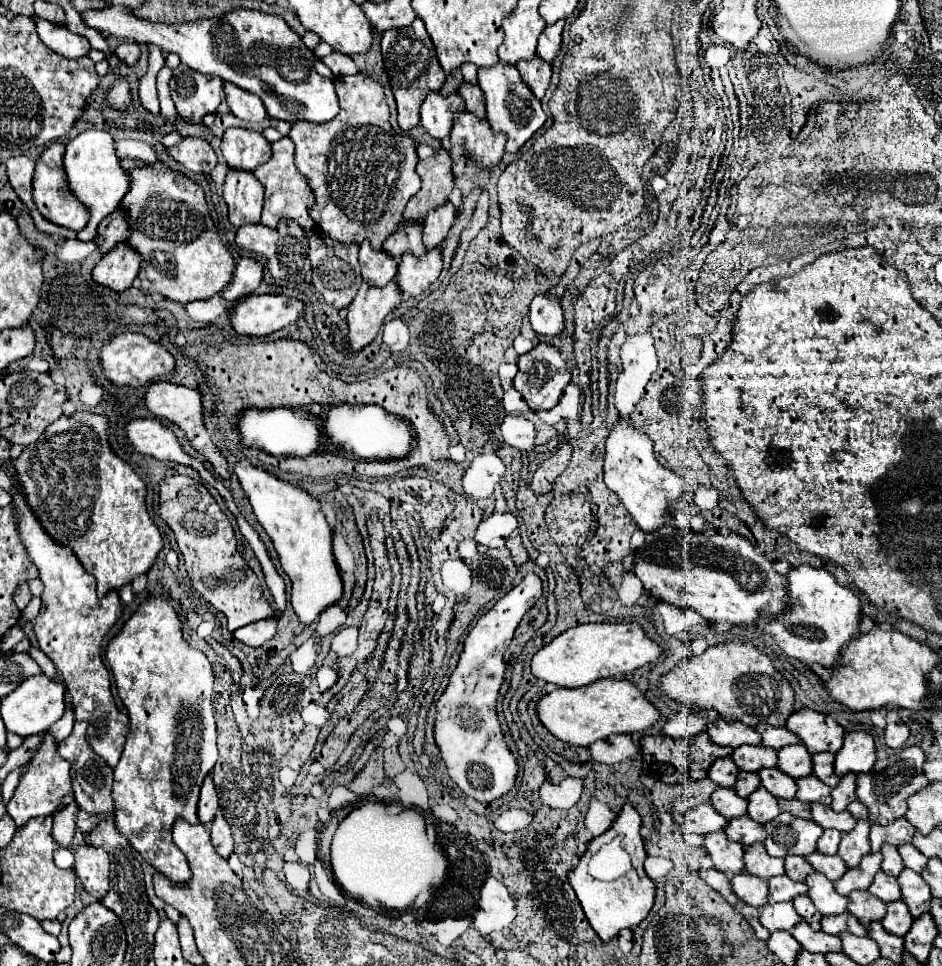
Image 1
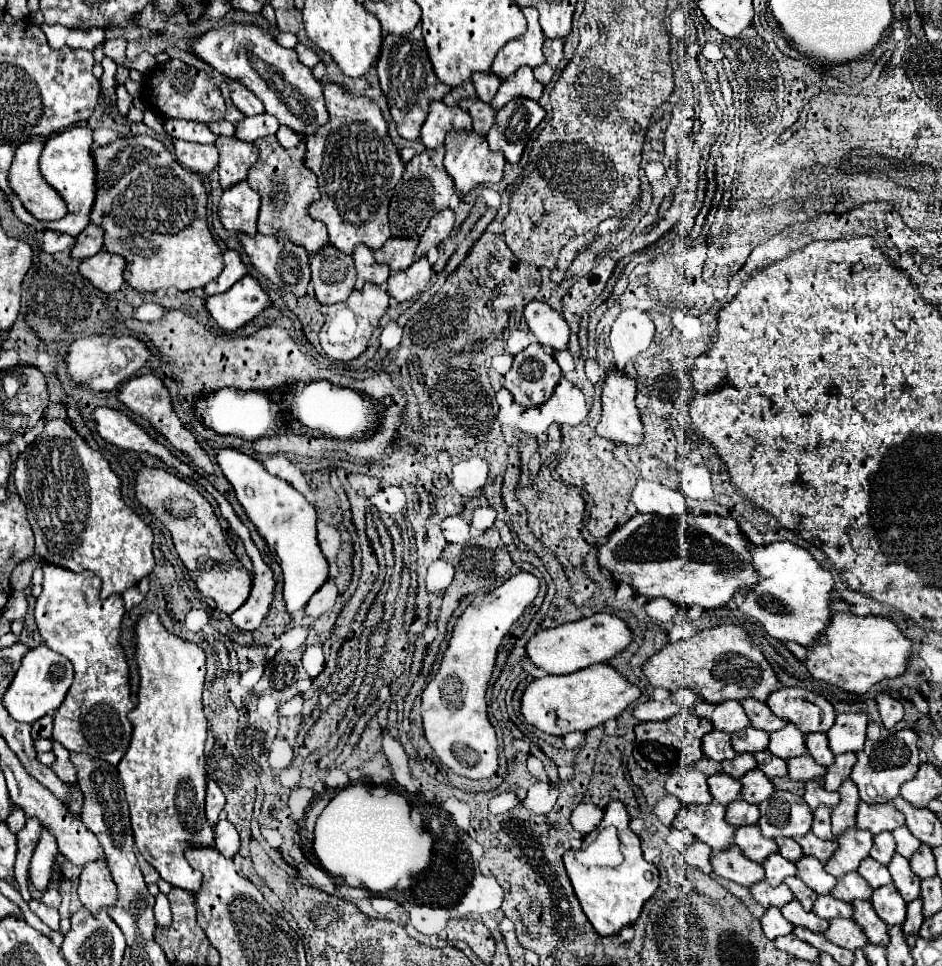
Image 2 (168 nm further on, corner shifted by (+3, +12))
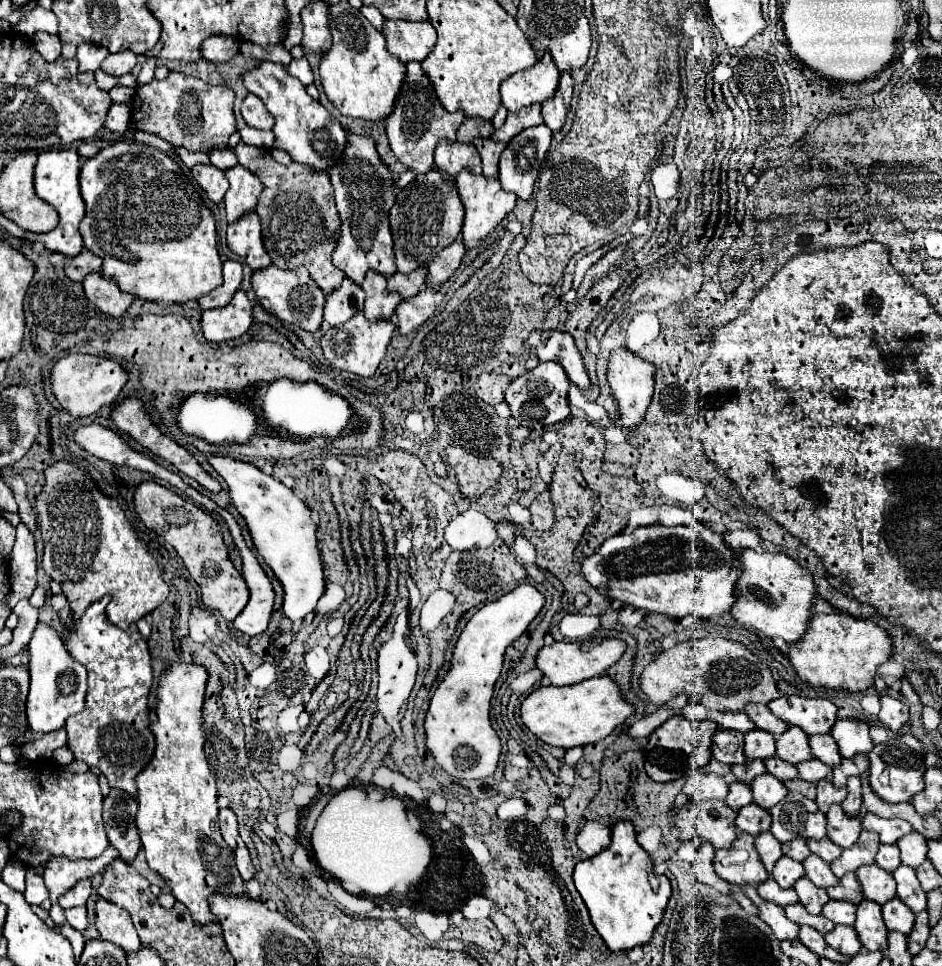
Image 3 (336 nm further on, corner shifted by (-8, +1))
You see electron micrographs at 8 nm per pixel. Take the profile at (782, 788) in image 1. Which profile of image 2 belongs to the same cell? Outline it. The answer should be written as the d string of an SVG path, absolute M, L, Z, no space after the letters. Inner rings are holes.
M758 751L758 753L754 753L754 757L756 757L756 761L758 761L758 769L764 771L766 777L770 777L770 779L774 779L774 777L784 777L784 775L788 773L786 761L770 755L768 751Z

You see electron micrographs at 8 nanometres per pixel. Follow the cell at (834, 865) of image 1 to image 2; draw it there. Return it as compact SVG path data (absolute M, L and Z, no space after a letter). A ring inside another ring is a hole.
M810 831L808 835L804 835L804 837L798 837L796 841L798 841L798 845L802 847L802 851L804 851L806 855L812 855L812 857L820 859L822 863L826 863L826 861L832 857L834 849L838 847L836 841L824 841L824 839L818 839L812 831Z

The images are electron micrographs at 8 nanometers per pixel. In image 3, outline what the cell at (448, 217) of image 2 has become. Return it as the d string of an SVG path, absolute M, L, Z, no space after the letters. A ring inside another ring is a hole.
M461 234L437 254L437 258L429 264L429 274L427 274L427 286L437 286L443 284L453 276L453 272L459 268L461 258L465 254L465 244L461 242Z

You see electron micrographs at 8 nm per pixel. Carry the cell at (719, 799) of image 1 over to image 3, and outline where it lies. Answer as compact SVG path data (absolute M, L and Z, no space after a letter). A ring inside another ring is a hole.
M731 782L729 784L729 794L727 794L727 806L731 806L733 810L741 810L743 806L751 804L751 788L747 784L741 782Z

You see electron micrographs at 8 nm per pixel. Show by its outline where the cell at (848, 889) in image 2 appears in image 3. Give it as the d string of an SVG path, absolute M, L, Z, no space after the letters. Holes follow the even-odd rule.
M853 872L845 874L837 886L827 888L827 894L833 900L845 900L845 902L853 902L853 904L859 904L863 900L861 884L857 882L857 876Z

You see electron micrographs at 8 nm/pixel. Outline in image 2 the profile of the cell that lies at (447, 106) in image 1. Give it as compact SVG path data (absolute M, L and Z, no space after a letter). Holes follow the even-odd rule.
M434 103L430 107L430 115L422 125L422 143L426 149L436 149L444 145L444 137L450 131L468 131L470 117L460 107L448 107L444 103Z

